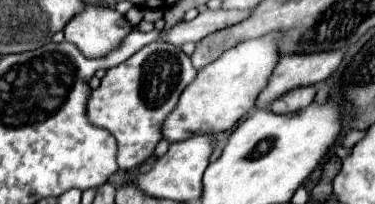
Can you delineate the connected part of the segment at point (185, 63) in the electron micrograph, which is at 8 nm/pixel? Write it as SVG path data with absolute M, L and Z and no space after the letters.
M162 41L142 47L124 63L106 71L100 87L90 93L86 117L92 125L114 135L118 145L116 161L120 169L132 169L152 155L156 143L162 139L162 121L174 109L180 93L194 81L194 77L196 69L192 67L190 57L184 55L180 47L170 47L170 43Z

